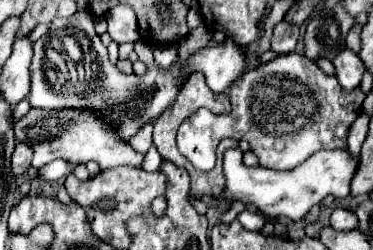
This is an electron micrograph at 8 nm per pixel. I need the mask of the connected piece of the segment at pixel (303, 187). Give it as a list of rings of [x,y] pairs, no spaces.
[[[239,148],[225,152],[223,160],[223,172],[227,174],[225,196],[229,200],[255,204],[259,212],[263,212],[269,218],[285,216],[289,220],[301,220],[309,212],[309,208],[319,204],[325,196],[333,196],[335,200],[347,198],[349,182],[357,168],[357,162],[349,156],[349,152],[339,152],[339,150],[319,150],[293,170],[271,170],[263,166],[247,168],[243,166],[241,158],[243,152]]]

